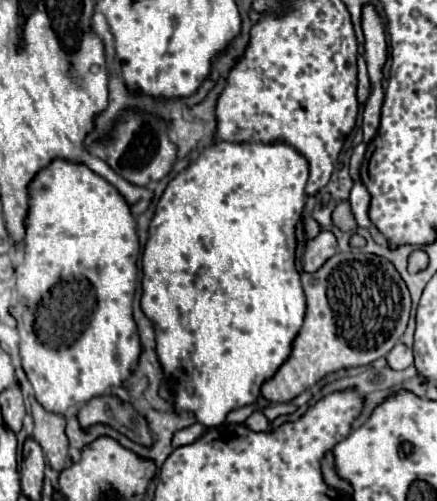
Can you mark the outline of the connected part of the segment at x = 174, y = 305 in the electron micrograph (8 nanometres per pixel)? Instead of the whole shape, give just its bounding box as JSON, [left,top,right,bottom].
[141,143,309,427]

